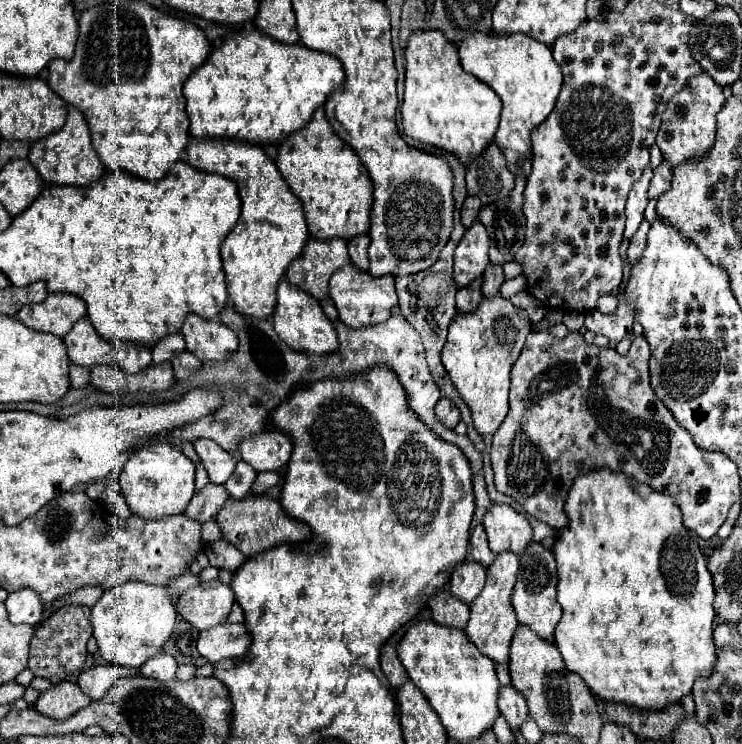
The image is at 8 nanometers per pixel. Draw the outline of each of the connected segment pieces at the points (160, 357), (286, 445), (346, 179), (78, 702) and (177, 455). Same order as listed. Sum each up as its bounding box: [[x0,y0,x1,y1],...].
[[152,334,186,364],[238,428,292,472],[276,108,374,242],[34,682,90,720],[118,442,194,520]]

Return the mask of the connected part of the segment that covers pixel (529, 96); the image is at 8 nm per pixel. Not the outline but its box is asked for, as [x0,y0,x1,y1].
[458,34,562,164]

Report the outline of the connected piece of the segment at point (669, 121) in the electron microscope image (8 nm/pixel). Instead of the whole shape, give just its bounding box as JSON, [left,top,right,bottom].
[656,72,726,168]

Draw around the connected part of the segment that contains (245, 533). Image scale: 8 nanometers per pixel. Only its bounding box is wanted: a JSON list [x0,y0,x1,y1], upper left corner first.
[216,496,312,558]

